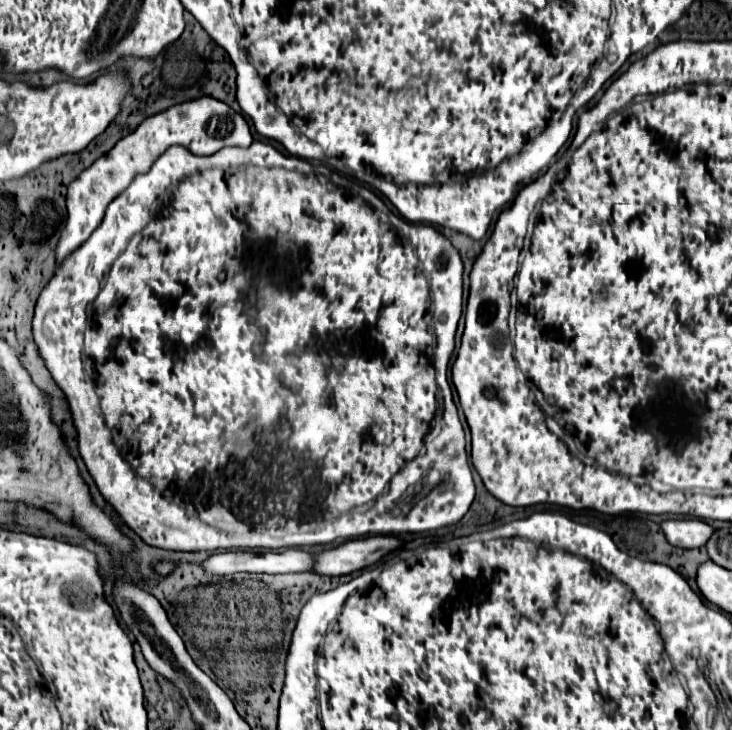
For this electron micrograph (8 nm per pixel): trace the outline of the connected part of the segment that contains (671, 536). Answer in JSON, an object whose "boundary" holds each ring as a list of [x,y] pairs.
{"boundary":[[[686,518],[686,520],[666,520],[662,522],[662,530],[668,542],[676,548],[702,548],[706,546],[714,528],[704,520]]]}

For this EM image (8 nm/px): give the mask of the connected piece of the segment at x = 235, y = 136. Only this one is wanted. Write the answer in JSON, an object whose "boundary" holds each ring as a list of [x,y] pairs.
{"boundary":[[[210,96],[192,100],[192,102],[182,102],[180,106],[170,106],[166,112],[146,118],[132,134],[128,134],[120,142],[116,142],[116,146],[108,154],[98,158],[90,168],[86,168],[68,186],[68,196],[66,196],[68,224],[60,236],[60,242],[56,248],[56,260],[60,262],[70,252],[74,252],[82,242],[86,242],[88,236],[102,222],[108,204],[118,194],[122,194],[122,190],[126,190],[138,174],[148,172],[152,168],[154,160],[158,156],[162,156],[174,144],[182,144],[190,152],[206,156],[206,154],[214,154],[226,146],[246,148],[252,144],[252,134],[250,134],[250,126],[242,114],[238,114],[228,104],[214,100]]]}

